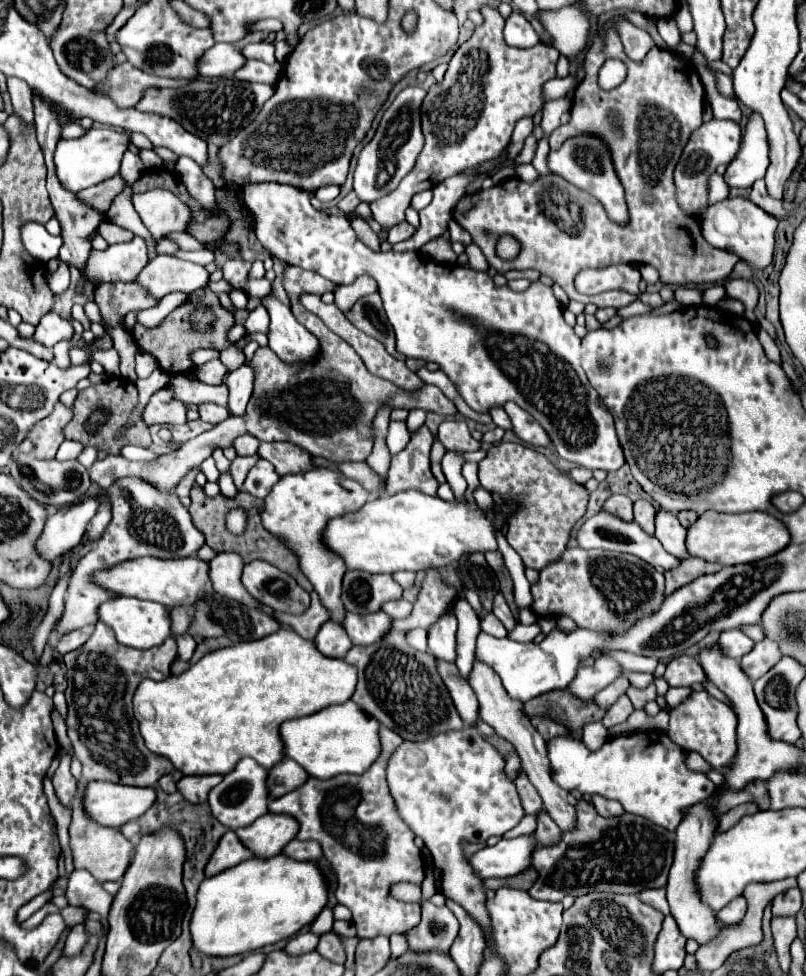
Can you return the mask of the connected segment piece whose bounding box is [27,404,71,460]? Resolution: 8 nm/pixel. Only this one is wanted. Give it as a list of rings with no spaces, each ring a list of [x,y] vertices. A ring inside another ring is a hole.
[[[57,404],[55,410],[47,418],[43,418],[39,424],[35,424],[35,428],[31,428],[31,432],[27,434],[27,438],[35,446],[33,456],[39,456],[39,460],[55,458],[59,444],[65,440],[63,426],[69,420],[71,420],[71,408]]]

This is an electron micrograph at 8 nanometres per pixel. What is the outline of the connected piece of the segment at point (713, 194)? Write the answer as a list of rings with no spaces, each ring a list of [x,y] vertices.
[[[713,174],[709,178],[709,204],[715,204],[727,198],[727,194],[729,194],[729,186],[725,184],[725,180],[719,174]]]

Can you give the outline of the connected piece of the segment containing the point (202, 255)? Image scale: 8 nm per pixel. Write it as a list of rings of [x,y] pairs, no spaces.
[[[178,250],[174,256],[181,260],[190,261],[204,267],[213,263],[215,260],[214,253],[209,250],[194,252]]]

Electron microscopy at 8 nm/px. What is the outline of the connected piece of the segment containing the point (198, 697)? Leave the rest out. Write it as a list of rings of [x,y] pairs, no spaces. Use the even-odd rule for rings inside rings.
[[[279,630],[263,640],[239,642],[235,646],[209,652],[183,674],[169,676],[163,682],[145,678],[135,690],[133,708],[145,746],[151,752],[171,760],[173,768],[183,776],[227,774],[245,756],[257,760],[269,770],[283,758],[279,724],[283,720],[315,714],[331,704],[347,702],[355,690],[355,684],[357,670],[353,666],[343,660],[325,658],[315,650],[311,640],[301,638],[295,630]],[[147,704],[153,708],[153,716],[141,710]]]

